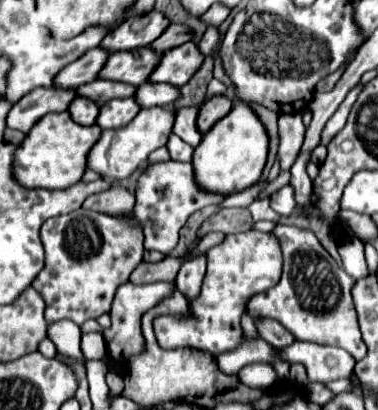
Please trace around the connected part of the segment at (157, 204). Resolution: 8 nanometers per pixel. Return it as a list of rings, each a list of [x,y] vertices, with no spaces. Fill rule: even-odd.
[[[177,160],[147,164],[137,180],[135,196],[135,218],[143,228],[144,248],[157,250],[165,255],[169,255],[175,248],[179,240],[179,230],[195,210],[201,210],[209,204],[219,204],[223,200],[219,194],[199,190],[193,180],[193,166]]]

